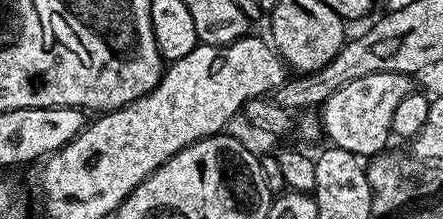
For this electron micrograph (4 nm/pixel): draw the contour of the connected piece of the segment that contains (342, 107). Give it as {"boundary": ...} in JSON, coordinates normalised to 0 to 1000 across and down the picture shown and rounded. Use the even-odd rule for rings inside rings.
{"boundary":[[[851,329],[808,365],[790,365],[790,384],[763,402],[763,420],[738,447],[727,489],[727,594],[736,630],[740,612],[738,644],[806,712],[860,699],[885,612],[885,553],[889,507],[898,498],[898,457],[932,425],[930,374],[932,361],[916,338]]]}

